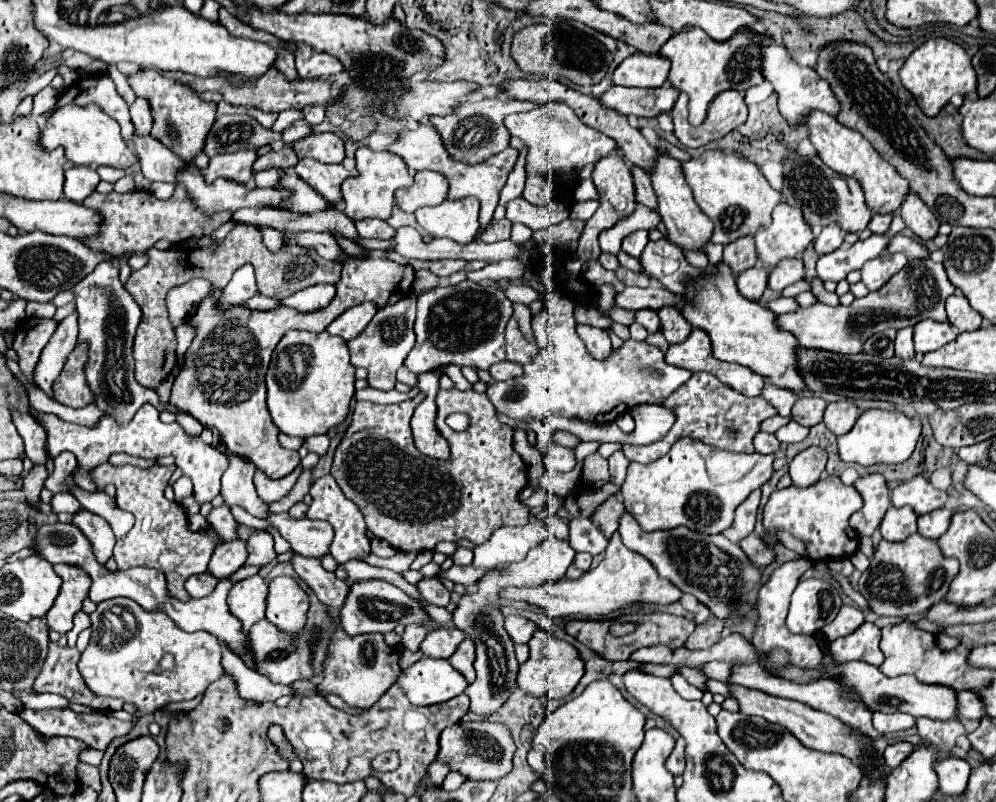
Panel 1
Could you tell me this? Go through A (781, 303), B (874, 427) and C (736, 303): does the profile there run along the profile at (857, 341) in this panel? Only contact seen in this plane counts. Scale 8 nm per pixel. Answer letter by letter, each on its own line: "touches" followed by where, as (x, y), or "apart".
A: touches (787, 312)
B: apart
C: touches (787, 331)

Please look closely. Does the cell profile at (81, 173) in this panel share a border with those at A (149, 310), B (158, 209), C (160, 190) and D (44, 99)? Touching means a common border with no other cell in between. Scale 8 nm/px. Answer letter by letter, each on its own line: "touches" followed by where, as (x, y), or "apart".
A: apart
B: touches (88, 195)
C: apart
D: apart

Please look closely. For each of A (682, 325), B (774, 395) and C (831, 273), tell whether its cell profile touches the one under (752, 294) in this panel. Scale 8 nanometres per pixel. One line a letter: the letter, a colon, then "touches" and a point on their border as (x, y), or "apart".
A: apart
B: apart
C: apart

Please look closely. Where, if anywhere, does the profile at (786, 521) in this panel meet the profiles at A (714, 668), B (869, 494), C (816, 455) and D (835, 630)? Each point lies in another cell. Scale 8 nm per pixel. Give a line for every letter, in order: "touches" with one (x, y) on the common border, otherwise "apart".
A: apart
B: touches (856, 511)
C: touches (806, 486)
D: apart

